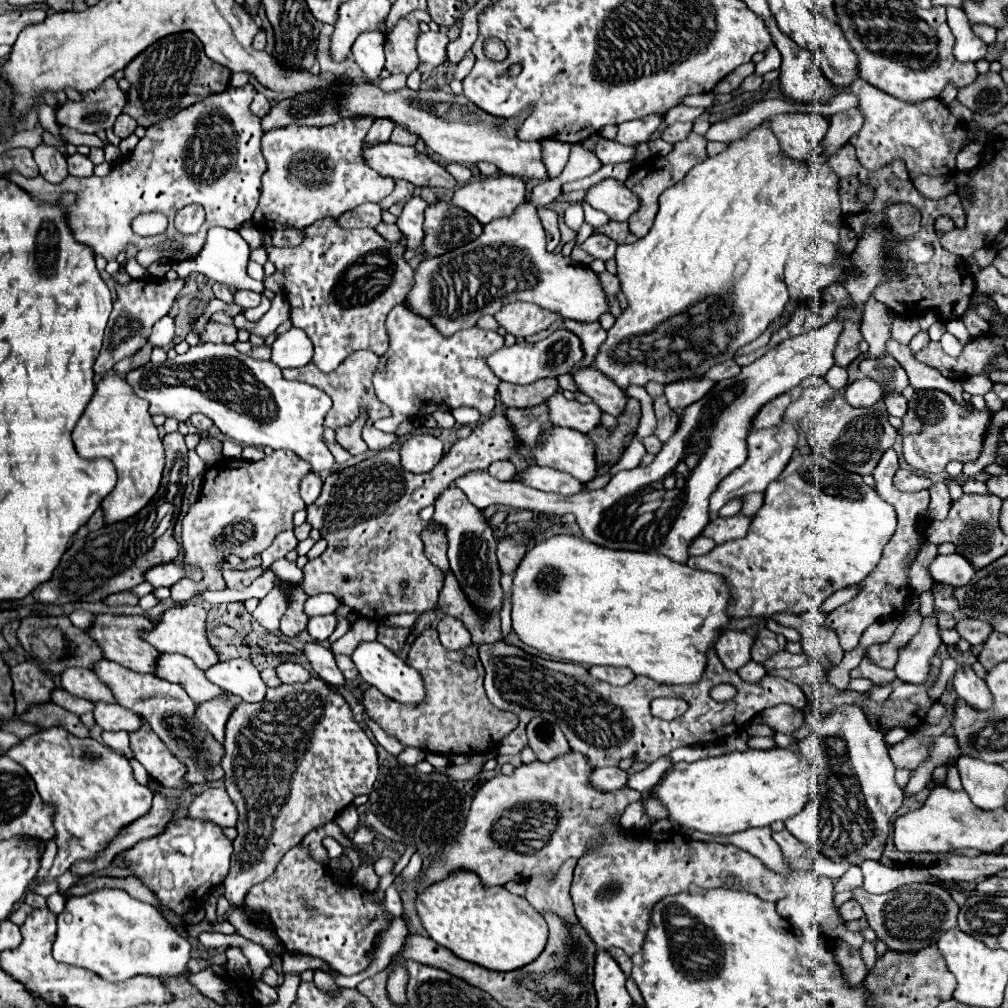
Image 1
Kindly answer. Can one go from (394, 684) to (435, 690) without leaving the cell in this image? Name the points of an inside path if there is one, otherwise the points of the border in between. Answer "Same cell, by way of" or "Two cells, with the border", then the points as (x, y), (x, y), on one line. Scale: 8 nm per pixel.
Two cells, with the border (366, 686), (377, 688), (389, 699), (395, 700), (400, 704), (420, 705), (426, 697), (424, 679), (415, 668), (412, 668), (407, 663), (406, 659)

